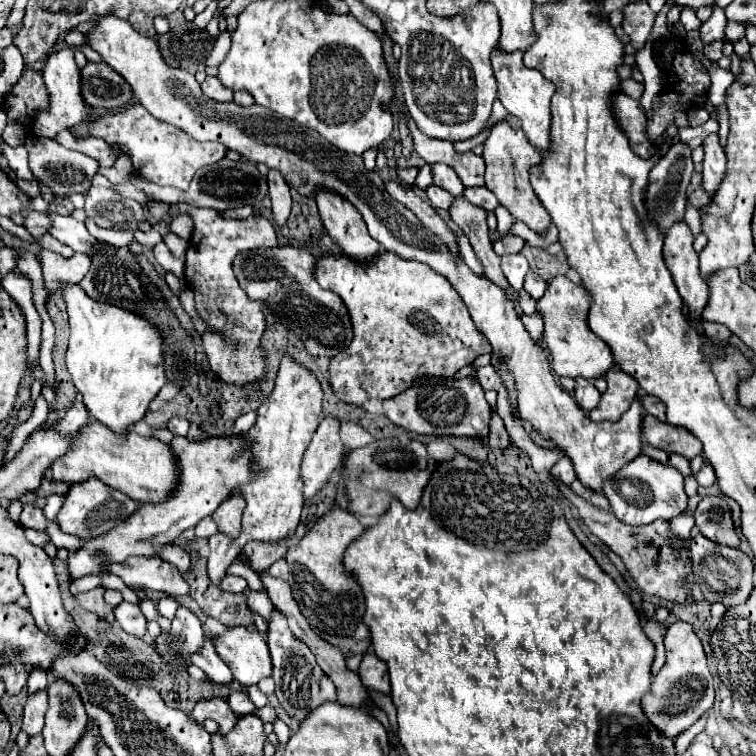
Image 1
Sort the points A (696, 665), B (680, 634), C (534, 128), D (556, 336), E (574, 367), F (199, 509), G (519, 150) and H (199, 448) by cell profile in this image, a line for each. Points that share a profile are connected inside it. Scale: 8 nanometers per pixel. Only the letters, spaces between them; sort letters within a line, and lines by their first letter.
A B
C
D E
F H
G

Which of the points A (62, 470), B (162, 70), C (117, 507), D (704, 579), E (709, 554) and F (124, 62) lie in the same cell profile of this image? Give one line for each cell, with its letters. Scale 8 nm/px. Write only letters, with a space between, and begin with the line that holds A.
A
B F
C
D E

